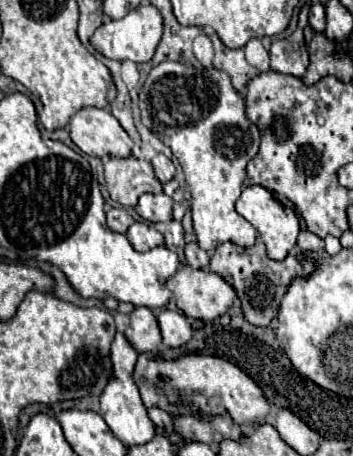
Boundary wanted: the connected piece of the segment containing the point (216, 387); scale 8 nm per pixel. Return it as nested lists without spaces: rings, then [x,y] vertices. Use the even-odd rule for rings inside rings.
[[[139,354],[133,371],[133,381],[137,383],[141,401],[147,409],[161,407],[165,411],[171,411],[171,415],[195,413],[195,409],[201,409],[209,419],[211,415],[229,411],[239,425],[247,427],[265,419],[267,413],[271,411],[271,405],[269,401],[265,401],[261,387],[237,365],[221,357],[185,355],[175,361],[165,361],[165,359],[147,359],[146,354]],[[163,377],[167,377],[167,383],[163,381]]]

